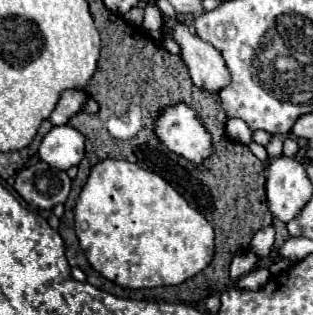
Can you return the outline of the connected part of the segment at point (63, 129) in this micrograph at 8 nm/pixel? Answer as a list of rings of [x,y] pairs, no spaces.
[[[70,125],[54,127],[42,139],[38,153],[48,165],[66,171],[66,169],[70,169],[82,161],[82,157],[84,157],[84,135]]]

